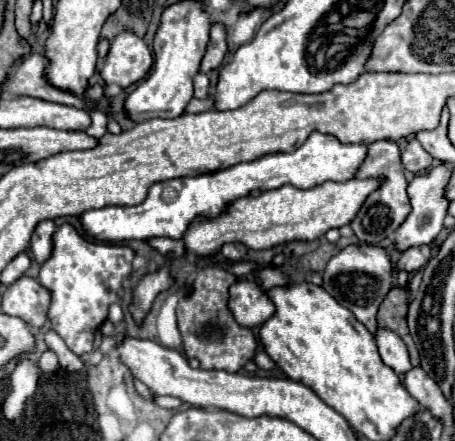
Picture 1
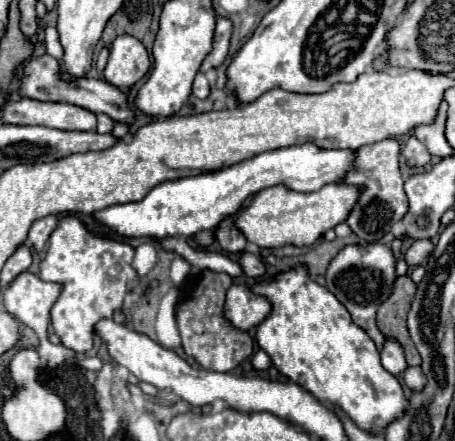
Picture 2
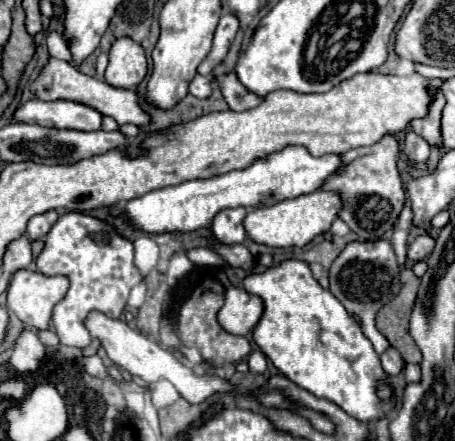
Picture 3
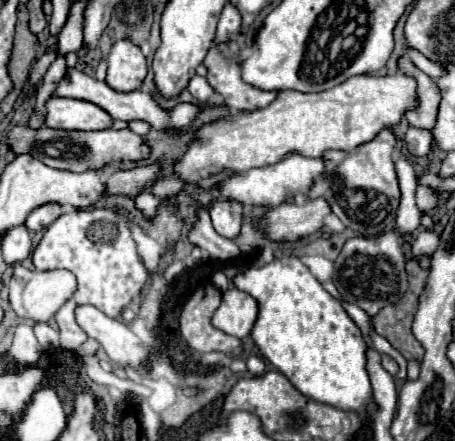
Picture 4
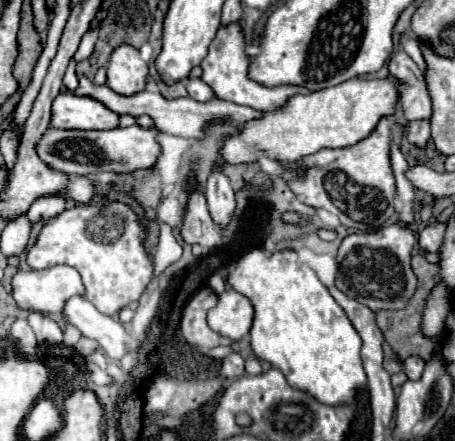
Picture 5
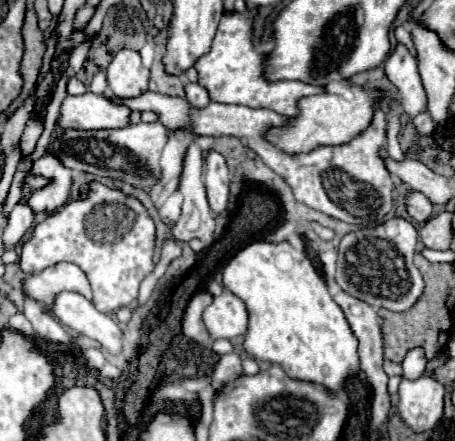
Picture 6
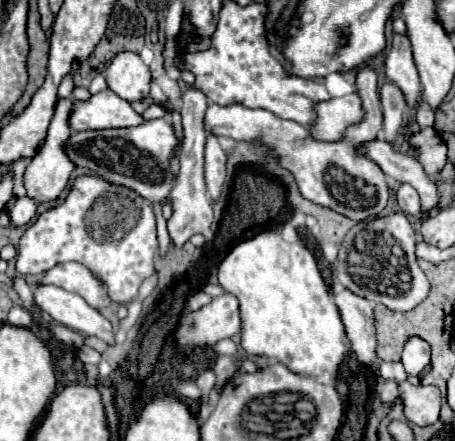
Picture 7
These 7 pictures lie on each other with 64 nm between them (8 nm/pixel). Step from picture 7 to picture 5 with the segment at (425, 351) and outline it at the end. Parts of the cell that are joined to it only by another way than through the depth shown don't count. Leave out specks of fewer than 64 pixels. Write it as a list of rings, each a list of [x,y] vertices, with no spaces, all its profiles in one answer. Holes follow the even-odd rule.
[[[408,356],[404,360],[404,374],[408,376],[408,380],[418,380],[424,372],[424,360],[420,356]]]

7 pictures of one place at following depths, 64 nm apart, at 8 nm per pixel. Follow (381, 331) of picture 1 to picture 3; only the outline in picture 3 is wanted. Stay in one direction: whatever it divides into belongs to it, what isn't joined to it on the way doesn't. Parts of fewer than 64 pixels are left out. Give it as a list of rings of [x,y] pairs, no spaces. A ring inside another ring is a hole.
[[[392,346],[380,356],[380,360],[382,360],[382,368],[384,368],[384,372],[386,372],[388,376],[396,376],[396,374],[402,370],[402,366],[404,366],[400,354],[398,354]]]

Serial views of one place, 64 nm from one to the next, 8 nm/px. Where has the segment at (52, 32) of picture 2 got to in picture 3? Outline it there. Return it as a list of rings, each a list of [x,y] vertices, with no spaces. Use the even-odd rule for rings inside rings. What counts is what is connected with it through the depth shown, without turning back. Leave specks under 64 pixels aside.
[[[58,32],[48,34],[48,50],[50,50],[50,56],[54,56],[58,60],[72,62],[72,52],[68,52],[68,46],[64,44],[64,40]]]

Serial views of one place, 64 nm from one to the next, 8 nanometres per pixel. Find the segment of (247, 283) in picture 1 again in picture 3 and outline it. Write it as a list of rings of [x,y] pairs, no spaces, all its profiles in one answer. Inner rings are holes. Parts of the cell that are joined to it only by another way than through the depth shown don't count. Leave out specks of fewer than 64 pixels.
[[[230,286],[226,290],[226,302],[218,312],[218,324],[236,336],[246,336],[262,316],[262,300],[248,294],[242,288]]]

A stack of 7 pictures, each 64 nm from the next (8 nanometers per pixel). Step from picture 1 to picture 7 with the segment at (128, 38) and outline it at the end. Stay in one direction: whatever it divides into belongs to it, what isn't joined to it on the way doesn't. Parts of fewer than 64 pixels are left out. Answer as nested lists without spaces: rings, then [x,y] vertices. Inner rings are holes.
[[[120,52],[106,70],[106,82],[112,92],[128,102],[136,102],[150,92],[150,68],[134,52]]]

